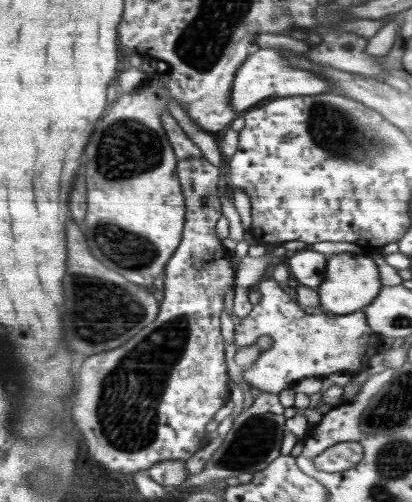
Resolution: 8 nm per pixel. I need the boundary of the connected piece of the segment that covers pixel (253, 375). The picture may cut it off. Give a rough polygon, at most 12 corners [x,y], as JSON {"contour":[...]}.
{"contour":[[274,279],[234,331],[273,340],[242,372],[279,394],[387,349],[364,310],[306,314]]}

